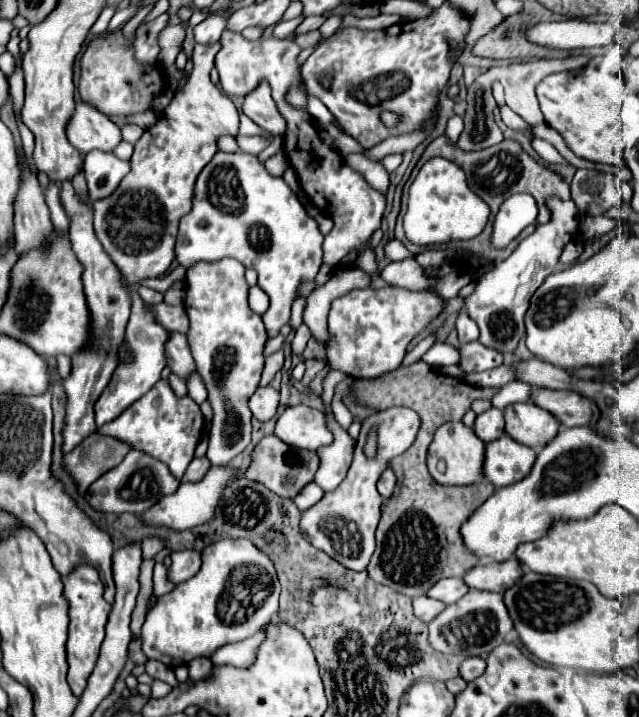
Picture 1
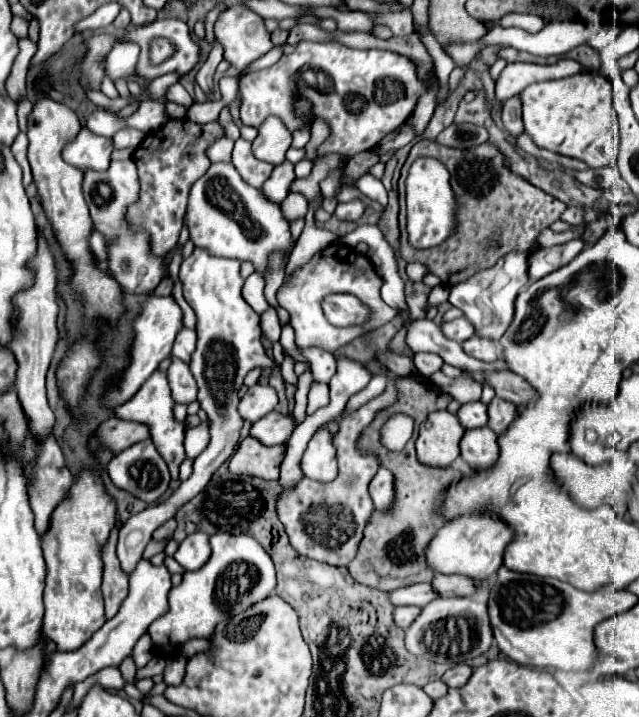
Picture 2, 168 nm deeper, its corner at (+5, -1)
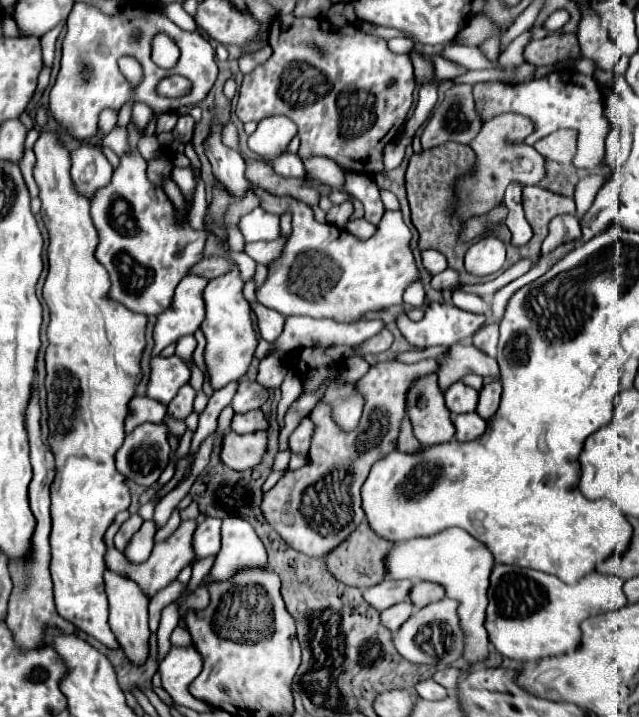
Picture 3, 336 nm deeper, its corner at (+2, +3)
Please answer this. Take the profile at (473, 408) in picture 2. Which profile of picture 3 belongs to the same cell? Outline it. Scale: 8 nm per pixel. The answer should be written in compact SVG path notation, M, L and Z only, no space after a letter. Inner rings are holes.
M453 382L445 390L445 404L451 410L451 414L475 412L475 408L477 408L477 390L463 384L463 382Z

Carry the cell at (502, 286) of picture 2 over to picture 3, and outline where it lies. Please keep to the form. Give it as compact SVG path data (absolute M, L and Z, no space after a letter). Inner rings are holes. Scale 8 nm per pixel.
M587 174L583 178L579 178L581 182L577 182L575 186L575 194L573 194L573 200L577 204L577 218L581 218L583 210L587 210L587 206L593 204L593 198L597 194L597 190L601 188L601 184L605 182L605 176L603 174Z

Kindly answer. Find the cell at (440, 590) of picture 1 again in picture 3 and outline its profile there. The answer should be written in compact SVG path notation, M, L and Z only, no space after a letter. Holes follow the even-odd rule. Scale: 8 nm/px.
M381 580L379 584L363 590L363 600L375 608L375 610L385 610L397 602L407 600L405 594L409 594L411 582L393 582L393 580Z

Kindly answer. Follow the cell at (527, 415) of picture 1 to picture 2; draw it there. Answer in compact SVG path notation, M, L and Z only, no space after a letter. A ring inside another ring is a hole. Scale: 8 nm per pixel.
M494 398L488 406L490 410L490 428L500 436L504 434L514 420L518 418L518 408L512 402L504 402L502 398Z

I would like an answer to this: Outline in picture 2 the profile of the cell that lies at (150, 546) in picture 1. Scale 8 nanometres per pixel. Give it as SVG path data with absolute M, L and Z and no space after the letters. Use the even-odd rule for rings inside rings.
M166 520L166 522L164 522L160 528L156 528L156 530L154 530L154 534L152 534L152 540L156 540L156 542L170 540L174 530L176 530L176 522L174 522L174 520Z

